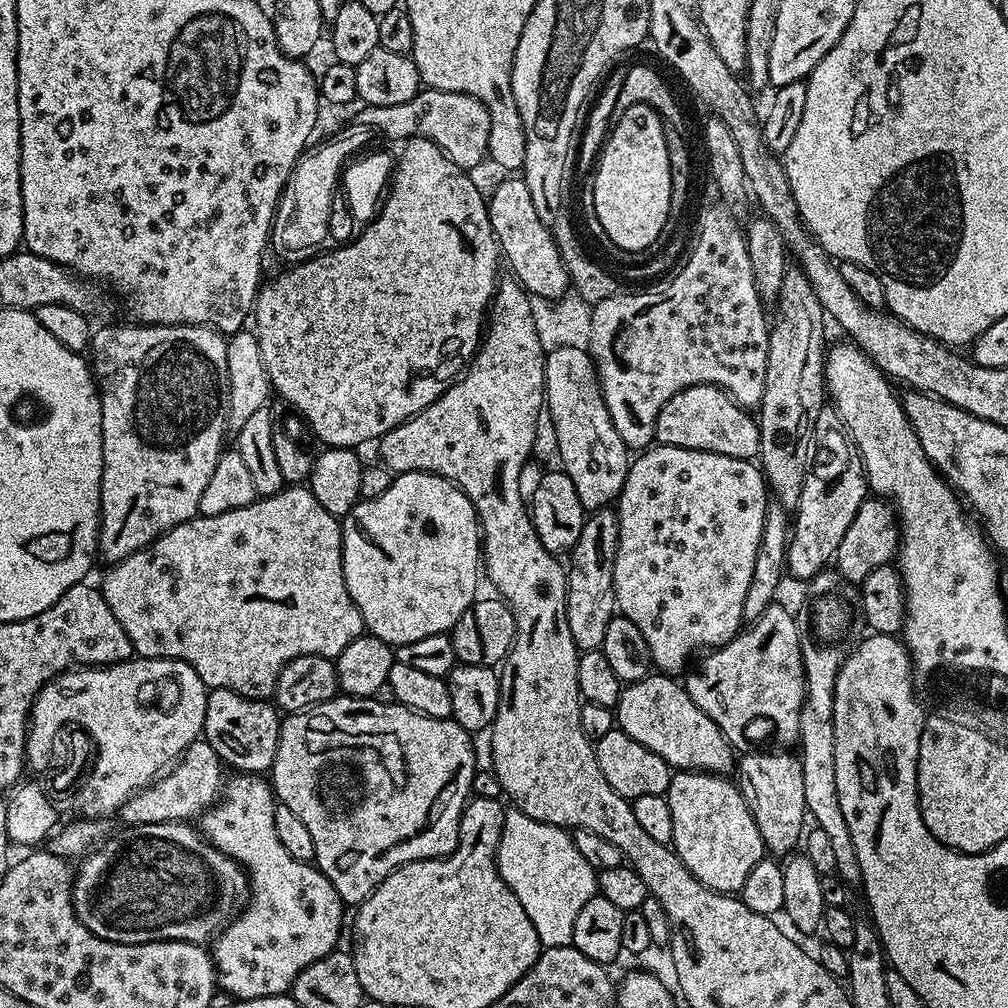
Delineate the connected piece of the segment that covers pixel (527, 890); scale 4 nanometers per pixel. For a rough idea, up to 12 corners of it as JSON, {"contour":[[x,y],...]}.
{"contour":[[505,811],[496,869],[541,945],[598,892],[571,831]]}

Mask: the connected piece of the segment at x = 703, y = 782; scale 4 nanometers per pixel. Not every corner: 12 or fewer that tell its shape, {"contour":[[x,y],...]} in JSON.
{"contour":[[680,770],[671,847],[715,892],[736,894],[766,849],[744,795]]}

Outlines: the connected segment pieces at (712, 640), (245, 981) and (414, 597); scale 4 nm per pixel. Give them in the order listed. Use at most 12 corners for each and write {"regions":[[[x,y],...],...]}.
{"regions":[[[657,443],[614,511],[616,608],[680,674],[745,623],[751,460]],[[260,774],[199,817],[248,878],[211,941],[219,991],[291,993],[337,951],[346,905],[290,858]],[[432,472],[342,517],[346,590],[399,646],[477,599],[480,522]]]}

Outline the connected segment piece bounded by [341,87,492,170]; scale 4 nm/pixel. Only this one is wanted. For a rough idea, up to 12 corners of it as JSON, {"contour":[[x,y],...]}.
{"contour":[[425,87],[396,106],[363,105],[341,133],[424,136],[460,168],[487,157],[480,100]]}

